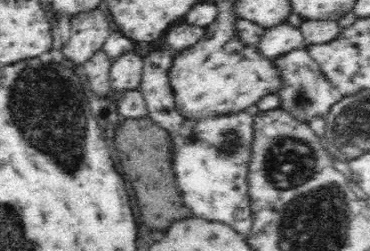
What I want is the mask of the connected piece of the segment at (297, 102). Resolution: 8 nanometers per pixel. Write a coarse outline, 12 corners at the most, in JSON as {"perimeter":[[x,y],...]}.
{"perimeter":[[307,49],[273,62],[281,107],[300,120],[329,112],[337,99]]}

